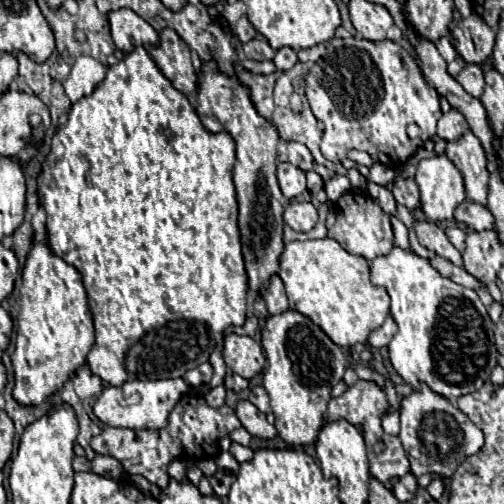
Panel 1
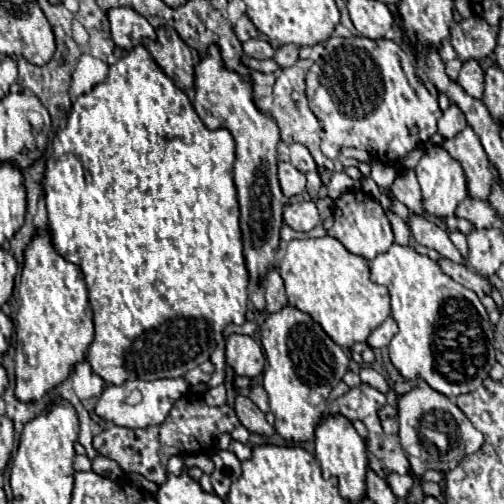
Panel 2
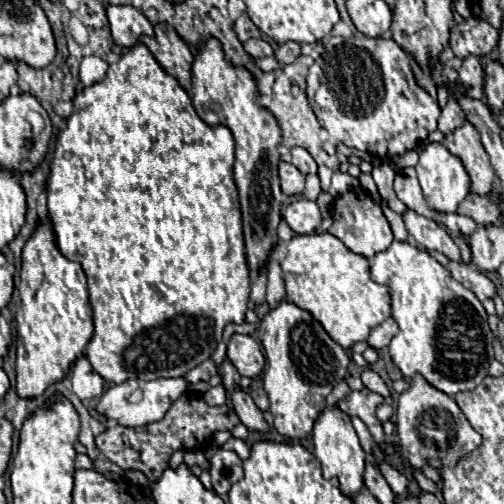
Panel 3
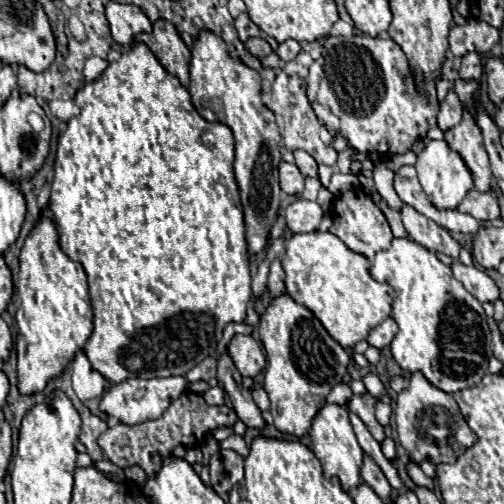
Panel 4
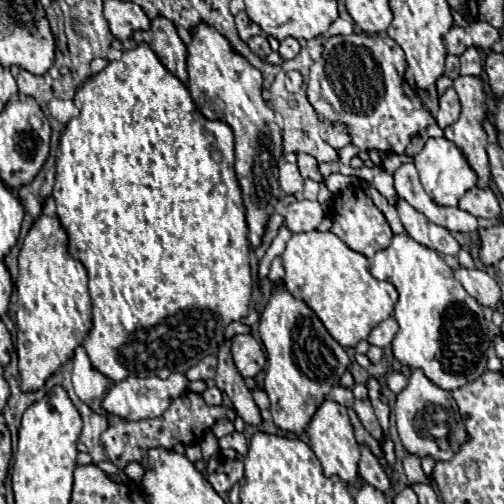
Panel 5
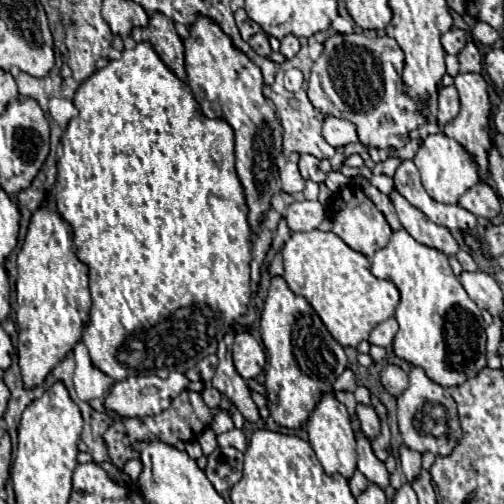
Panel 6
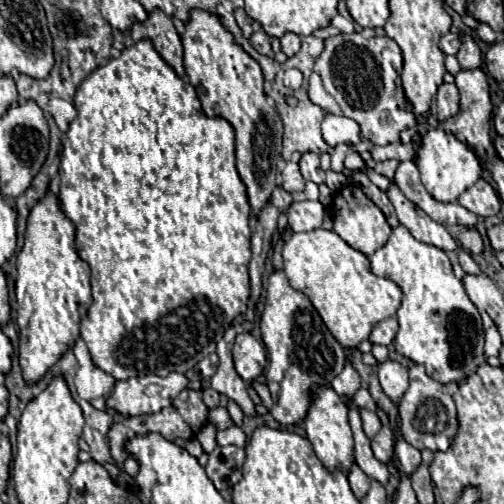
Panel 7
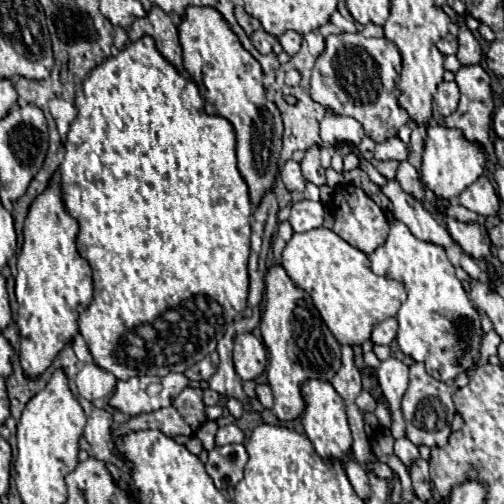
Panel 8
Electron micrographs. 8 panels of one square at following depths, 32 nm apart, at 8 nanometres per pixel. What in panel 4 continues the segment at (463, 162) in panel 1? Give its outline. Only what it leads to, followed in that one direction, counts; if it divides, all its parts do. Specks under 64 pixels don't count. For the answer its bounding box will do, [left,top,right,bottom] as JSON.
[444,110,494,192]

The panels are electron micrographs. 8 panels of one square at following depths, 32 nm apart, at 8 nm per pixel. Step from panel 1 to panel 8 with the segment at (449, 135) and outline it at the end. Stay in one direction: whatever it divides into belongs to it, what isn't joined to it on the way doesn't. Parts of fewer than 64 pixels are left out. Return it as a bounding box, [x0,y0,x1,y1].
[434,82,458,118]

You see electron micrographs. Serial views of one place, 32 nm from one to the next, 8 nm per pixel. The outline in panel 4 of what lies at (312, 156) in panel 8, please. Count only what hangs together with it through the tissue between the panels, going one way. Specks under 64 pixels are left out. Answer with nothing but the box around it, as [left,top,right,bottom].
[292,150,318,176]

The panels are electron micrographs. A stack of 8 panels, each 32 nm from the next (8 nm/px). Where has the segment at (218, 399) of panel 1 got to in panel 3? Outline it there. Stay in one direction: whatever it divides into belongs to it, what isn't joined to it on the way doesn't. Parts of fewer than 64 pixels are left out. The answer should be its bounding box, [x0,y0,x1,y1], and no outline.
[204,384,226,406]

